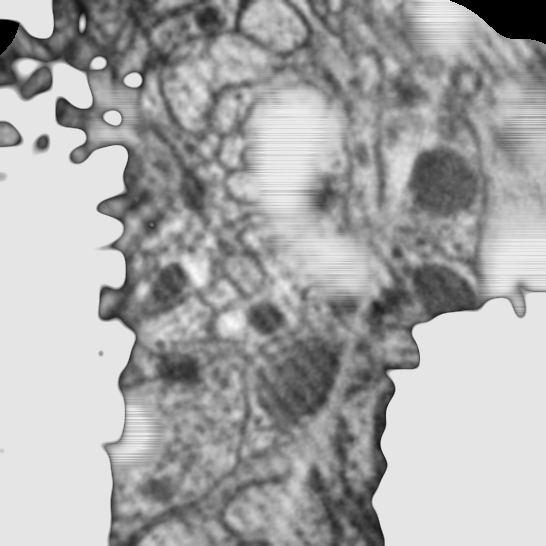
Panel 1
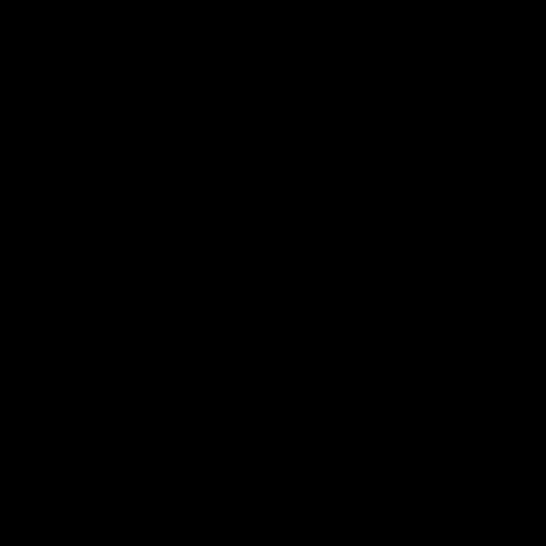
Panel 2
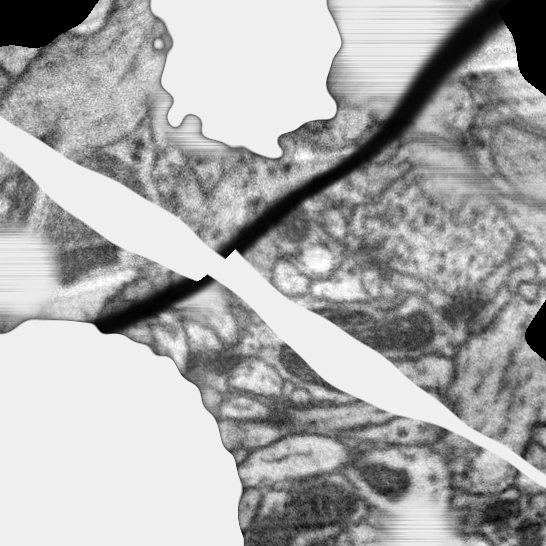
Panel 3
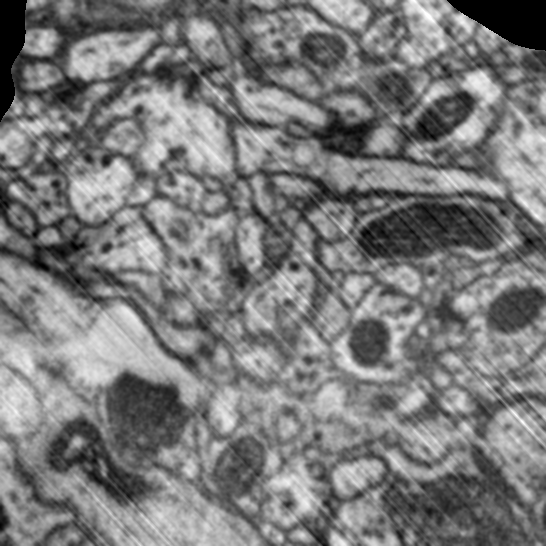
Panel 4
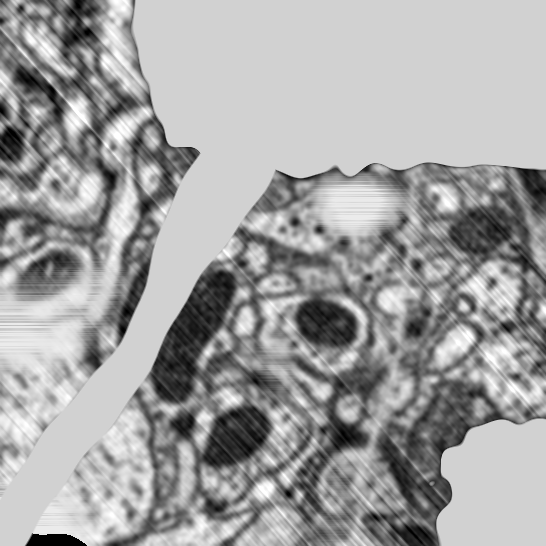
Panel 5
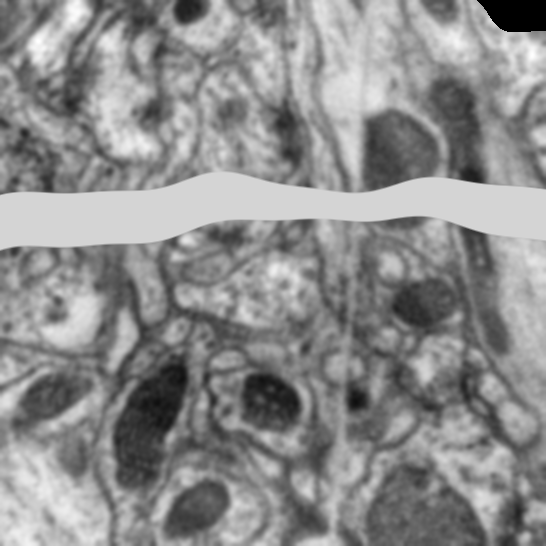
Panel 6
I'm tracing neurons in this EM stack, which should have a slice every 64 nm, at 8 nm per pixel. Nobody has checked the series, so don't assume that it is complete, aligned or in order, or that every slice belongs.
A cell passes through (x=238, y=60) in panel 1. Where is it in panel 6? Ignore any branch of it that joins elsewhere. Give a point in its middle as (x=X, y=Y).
(x=123, y=108)

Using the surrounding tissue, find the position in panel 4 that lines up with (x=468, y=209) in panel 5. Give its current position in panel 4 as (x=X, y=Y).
(x=223, y=449)

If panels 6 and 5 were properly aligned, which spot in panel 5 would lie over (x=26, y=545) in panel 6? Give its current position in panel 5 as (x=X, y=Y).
(x=27, y=426)

